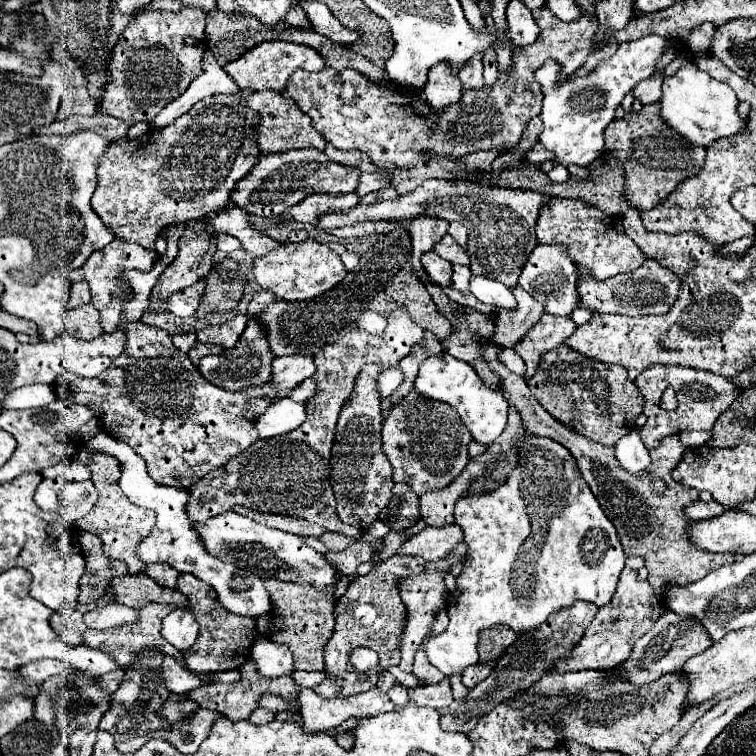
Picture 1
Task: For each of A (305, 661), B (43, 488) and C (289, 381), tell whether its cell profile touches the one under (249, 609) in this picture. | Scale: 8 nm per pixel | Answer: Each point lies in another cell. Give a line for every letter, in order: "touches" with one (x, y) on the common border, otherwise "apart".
A: touches (269, 595)
B: touches (124, 493)
C: touches (144, 462)

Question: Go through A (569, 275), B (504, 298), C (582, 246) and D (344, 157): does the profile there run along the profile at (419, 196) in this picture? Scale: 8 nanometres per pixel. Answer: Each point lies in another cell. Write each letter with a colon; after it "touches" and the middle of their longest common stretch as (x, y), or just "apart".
A: touches (524, 264)
B: touches (493, 279)
C: touches (537, 218)
D: apart

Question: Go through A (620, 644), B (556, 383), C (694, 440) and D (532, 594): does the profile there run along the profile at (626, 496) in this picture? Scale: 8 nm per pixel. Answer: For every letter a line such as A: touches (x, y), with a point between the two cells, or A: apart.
A: touches (651, 585)
B: touches (560, 421)
C: touches (681, 442)
D: touches (588, 487)

